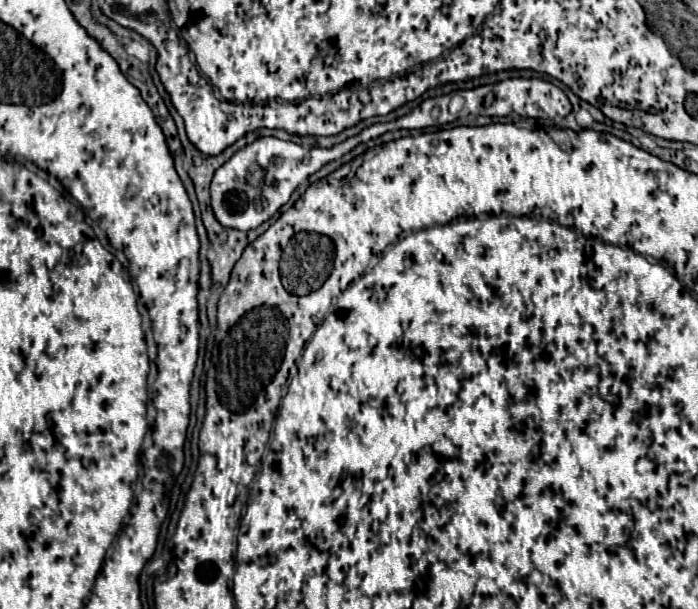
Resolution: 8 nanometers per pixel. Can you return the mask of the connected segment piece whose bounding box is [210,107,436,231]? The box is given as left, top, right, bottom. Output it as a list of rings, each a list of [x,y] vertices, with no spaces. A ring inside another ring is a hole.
[[[414,109],[412,113],[408,113],[406,117],[400,117],[392,123],[376,123],[370,125],[368,129],[364,129],[360,135],[346,139],[344,143],[332,147],[332,149],[304,149],[296,143],[290,141],[280,141],[276,137],[264,137],[258,139],[256,143],[244,147],[242,151],[238,151],[228,163],[224,163],[212,179],[210,185],[210,193],[212,193],[212,209],[216,219],[220,221],[220,225],[230,227],[230,229],[240,229],[240,231],[248,231],[248,229],[256,229],[260,227],[264,221],[268,221],[282,205],[288,203],[290,195],[294,193],[294,189],[306,181],[312,173],[316,173],[318,169],[322,169],[326,163],[340,159],[342,155],[350,153],[356,145],[366,143],[370,139],[376,139],[380,135],[384,135],[386,131],[396,131],[396,129],[424,129],[428,125],[436,125],[436,121],[428,115],[422,113],[422,109]],[[250,165],[260,165],[266,173],[264,173],[264,181],[258,187],[252,187],[248,183],[248,173],[250,173]]]

